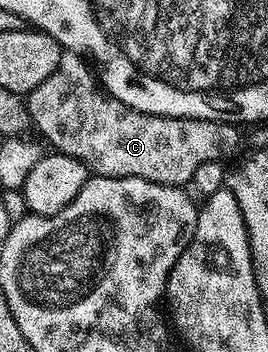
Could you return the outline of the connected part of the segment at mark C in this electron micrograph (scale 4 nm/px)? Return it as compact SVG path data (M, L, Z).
M67 50L61 51L54 74L28 93L26 103L29 121L53 144L51 147L64 156L78 158L98 176L133 176L184 186L202 162L227 161L227 156L234 155L236 147L242 144L242 132L237 125L222 120L155 116L118 102L98 83L85 57Z

